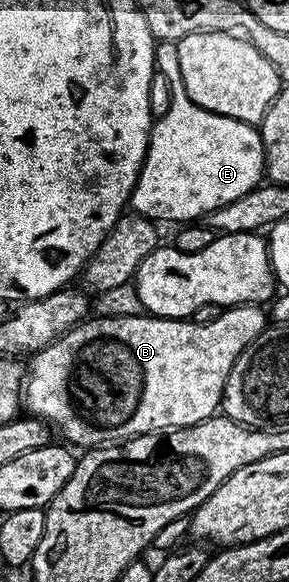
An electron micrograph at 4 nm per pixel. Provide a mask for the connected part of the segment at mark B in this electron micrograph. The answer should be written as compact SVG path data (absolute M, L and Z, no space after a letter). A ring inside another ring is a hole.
M239 304L232 308L226 308L221 311L219 318L206 324L196 324L191 318L166 320L164 316L151 316L148 314L132 316L131 318L103 318L94 315L92 318L82 320L70 332L63 334L60 340L42 348L40 352L32 357L33 365L31 363L28 365L27 379L23 384L23 404L33 416L40 417L48 422L56 431L58 428L70 440L65 439L70 445L78 444L81 450L113 446L122 440L131 440L134 436L142 436L148 432L160 432L166 428L186 428L192 424L198 424L210 419L222 407L225 383L231 374L231 366L235 362L235 358L239 358L242 350L260 332L264 332L266 327L266 309L256 304Z

